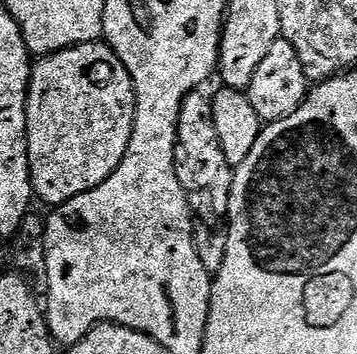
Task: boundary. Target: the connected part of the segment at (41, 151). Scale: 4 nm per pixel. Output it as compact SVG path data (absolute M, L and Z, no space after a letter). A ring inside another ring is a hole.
M105 42L41 57L30 69L28 162L39 201L57 206L100 188L120 166L134 129L134 83Z

